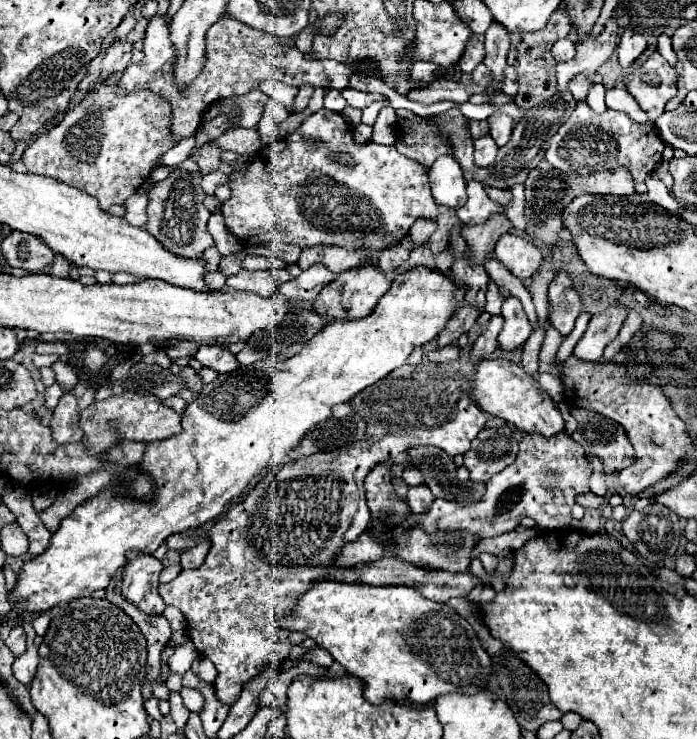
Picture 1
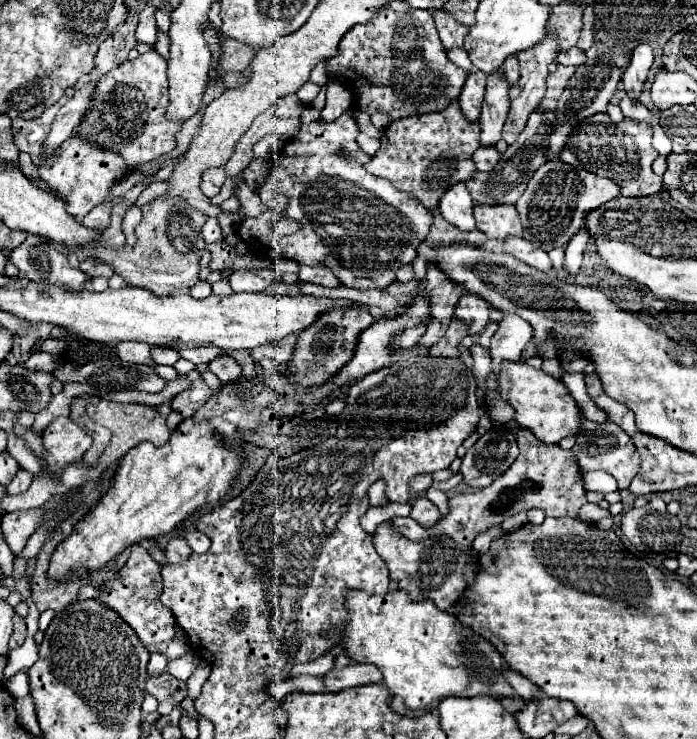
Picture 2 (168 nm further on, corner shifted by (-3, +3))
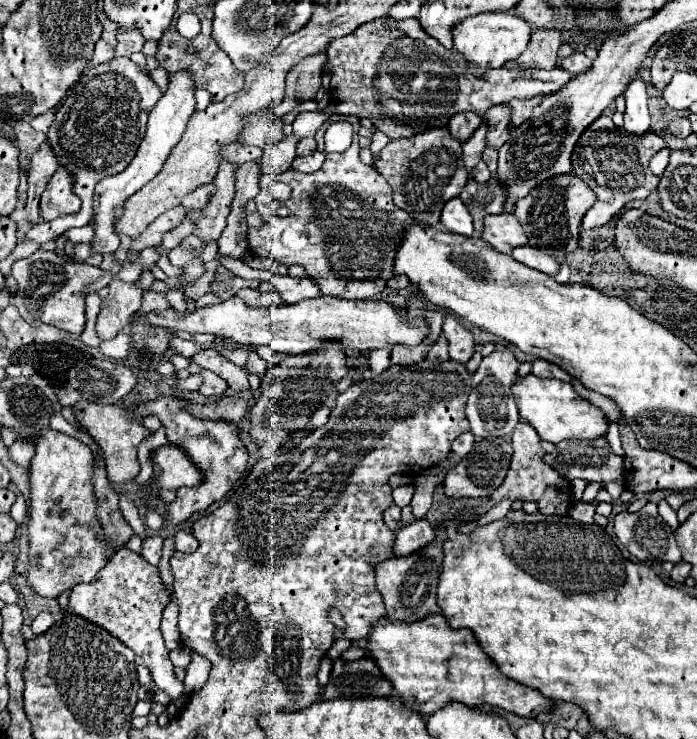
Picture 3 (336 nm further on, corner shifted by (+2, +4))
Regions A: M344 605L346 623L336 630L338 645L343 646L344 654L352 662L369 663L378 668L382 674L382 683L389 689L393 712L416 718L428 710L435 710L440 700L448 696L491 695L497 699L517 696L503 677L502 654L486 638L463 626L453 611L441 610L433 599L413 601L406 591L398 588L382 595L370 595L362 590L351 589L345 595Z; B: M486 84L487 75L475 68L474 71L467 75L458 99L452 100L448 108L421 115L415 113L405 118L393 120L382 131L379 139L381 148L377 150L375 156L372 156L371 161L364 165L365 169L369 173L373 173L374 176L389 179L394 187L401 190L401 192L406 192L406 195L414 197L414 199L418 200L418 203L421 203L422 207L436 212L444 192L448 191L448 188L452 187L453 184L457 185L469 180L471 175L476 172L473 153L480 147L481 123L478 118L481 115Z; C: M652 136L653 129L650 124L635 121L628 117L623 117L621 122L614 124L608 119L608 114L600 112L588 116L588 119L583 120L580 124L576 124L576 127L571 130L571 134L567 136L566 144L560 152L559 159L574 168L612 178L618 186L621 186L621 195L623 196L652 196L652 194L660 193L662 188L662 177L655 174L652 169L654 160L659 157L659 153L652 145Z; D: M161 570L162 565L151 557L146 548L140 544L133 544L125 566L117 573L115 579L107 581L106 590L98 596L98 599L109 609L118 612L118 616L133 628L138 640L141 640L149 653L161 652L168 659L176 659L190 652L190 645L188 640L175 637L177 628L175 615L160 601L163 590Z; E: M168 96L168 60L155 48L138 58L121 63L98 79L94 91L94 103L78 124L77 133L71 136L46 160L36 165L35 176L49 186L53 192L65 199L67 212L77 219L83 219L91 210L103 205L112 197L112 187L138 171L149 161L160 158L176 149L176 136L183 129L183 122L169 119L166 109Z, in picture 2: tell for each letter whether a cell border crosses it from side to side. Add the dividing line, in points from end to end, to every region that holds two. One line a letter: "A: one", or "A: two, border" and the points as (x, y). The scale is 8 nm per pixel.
A: one
B: two, border (458, 99), (457, 103), (461, 113), (467, 119), (477, 119)
C: one
D: one
E: two, border (77, 134), (120, 153), (124, 162), (132, 170)

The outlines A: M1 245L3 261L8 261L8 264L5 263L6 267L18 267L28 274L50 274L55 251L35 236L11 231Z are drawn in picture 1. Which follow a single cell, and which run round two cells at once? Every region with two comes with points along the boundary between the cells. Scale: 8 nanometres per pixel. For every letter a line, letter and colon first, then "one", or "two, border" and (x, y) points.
A: one

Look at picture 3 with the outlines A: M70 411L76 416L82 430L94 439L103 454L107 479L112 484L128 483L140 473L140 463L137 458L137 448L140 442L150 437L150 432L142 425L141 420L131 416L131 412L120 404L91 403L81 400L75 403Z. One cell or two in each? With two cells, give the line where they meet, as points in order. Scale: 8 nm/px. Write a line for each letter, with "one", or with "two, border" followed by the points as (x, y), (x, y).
A: one

